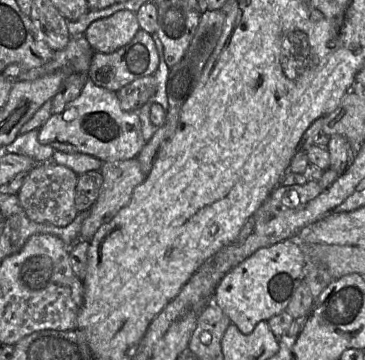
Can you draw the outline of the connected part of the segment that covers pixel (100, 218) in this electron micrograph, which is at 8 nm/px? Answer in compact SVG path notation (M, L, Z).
M137 158L103 162L99 196L83 220L79 240L90 242L96 231L125 206L145 175Z

